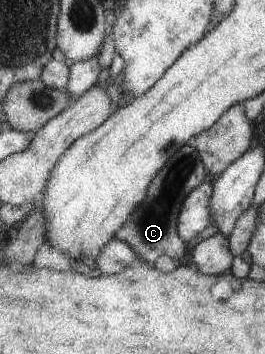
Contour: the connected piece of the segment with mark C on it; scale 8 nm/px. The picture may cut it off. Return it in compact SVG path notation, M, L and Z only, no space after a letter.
M184 145L169 161L164 165L164 169L153 179L149 186L148 199L144 205L134 214L134 217L118 232L116 239L129 242L129 245L142 257L141 261L151 265L161 257L168 255L177 261L185 255L187 251L187 241L178 232L178 217L183 207L183 202L187 199L190 191L201 185L207 177L208 169L204 164L200 152L196 147Z

